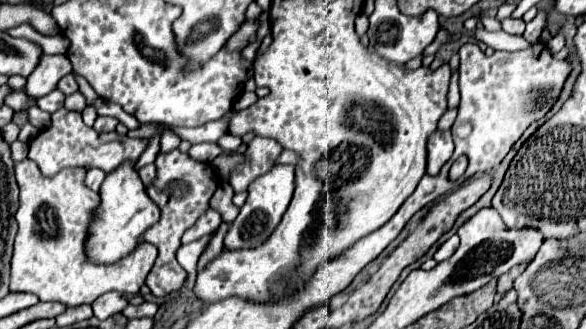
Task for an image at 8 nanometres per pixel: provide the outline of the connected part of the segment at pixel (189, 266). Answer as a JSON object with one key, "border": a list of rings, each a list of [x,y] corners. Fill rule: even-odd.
{"border":[[[207,235],[207,237],[201,237],[189,245],[181,245],[179,251],[177,251],[177,261],[179,265],[187,271],[187,289],[191,289],[193,281],[195,281],[195,275],[197,275],[197,261],[199,257],[203,255],[205,247],[209,245],[213,235]]]}

